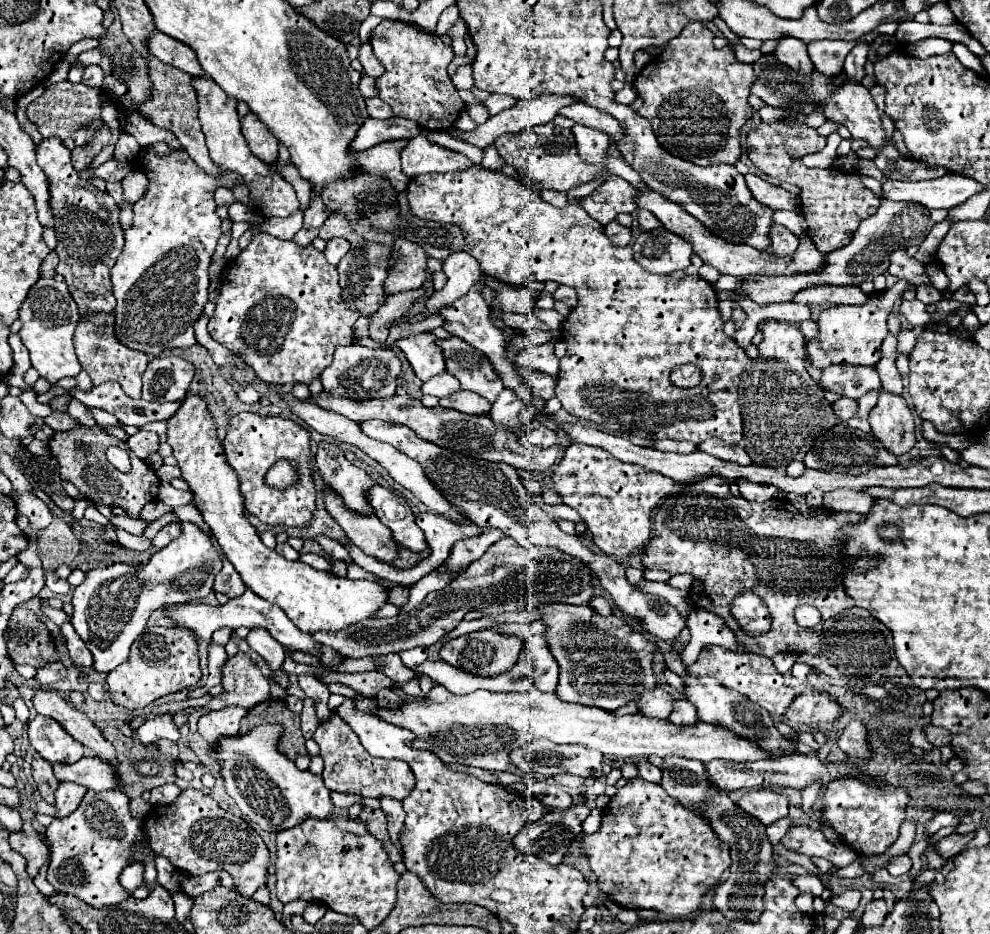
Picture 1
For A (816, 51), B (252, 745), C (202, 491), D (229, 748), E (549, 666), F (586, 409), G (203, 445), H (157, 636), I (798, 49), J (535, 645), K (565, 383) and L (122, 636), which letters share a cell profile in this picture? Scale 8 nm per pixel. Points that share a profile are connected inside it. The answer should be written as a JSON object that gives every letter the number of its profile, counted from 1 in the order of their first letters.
{"A":1,"B":2,"C":3,"D":2,"E":4,"F":5,"G":3,"H":6,"I":7,"J":4,"K":5,"L":8}

